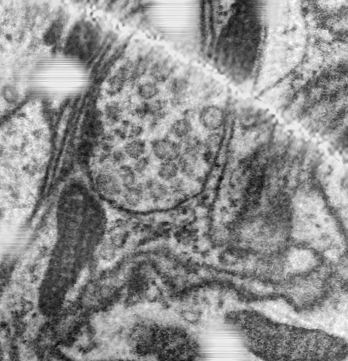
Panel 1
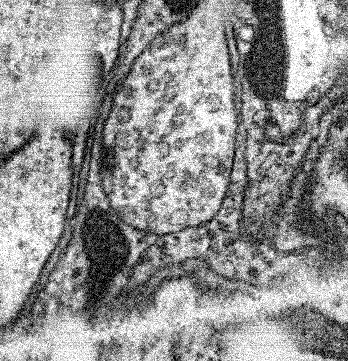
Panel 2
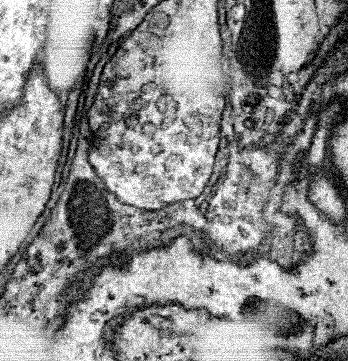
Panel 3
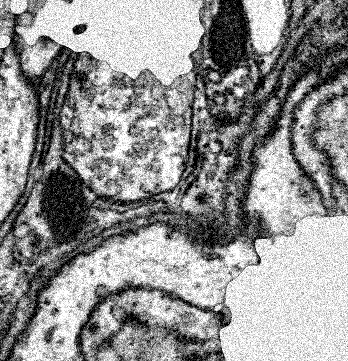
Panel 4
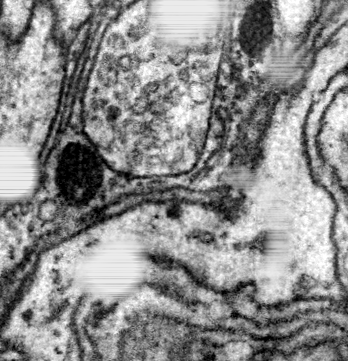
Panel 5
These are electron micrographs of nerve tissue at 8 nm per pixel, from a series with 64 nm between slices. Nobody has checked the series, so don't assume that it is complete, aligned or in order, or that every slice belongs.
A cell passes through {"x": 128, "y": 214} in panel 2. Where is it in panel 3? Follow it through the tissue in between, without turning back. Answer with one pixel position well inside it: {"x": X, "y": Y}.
{"x": 155, "y": 132}

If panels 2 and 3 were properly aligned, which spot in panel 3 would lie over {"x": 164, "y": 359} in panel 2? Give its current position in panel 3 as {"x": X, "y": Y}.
{"x": 125, "y": 345}

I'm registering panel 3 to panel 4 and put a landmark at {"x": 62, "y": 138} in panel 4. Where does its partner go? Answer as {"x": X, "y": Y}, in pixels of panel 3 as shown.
{"x": 90, "y": 140}

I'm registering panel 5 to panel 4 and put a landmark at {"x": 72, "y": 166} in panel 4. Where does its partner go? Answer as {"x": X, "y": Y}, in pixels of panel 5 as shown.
{"x": 90, "y": 143}

